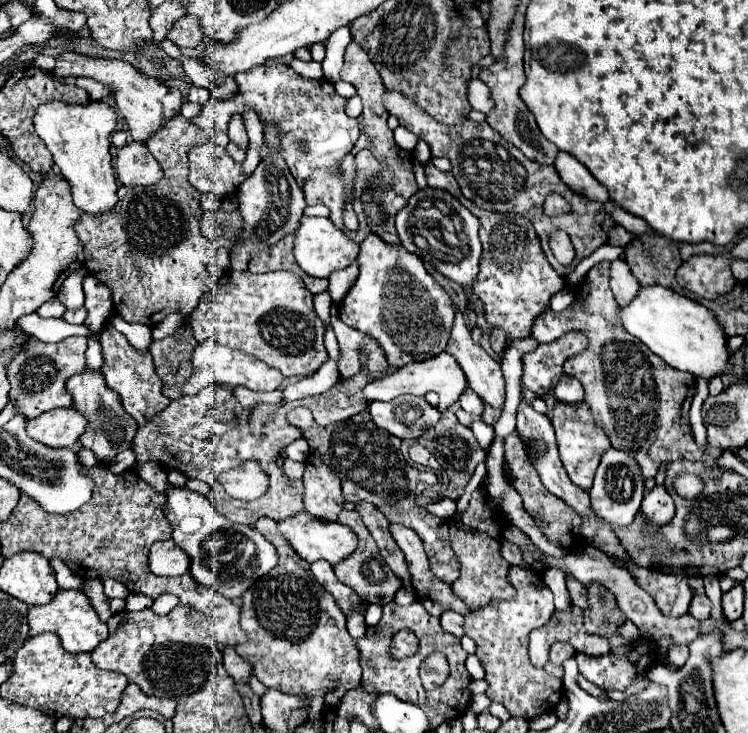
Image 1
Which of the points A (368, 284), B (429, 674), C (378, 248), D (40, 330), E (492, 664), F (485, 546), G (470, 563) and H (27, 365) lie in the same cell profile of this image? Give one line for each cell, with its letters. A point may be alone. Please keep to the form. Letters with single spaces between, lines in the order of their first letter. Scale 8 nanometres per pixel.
A C
B
D
E
F G
H

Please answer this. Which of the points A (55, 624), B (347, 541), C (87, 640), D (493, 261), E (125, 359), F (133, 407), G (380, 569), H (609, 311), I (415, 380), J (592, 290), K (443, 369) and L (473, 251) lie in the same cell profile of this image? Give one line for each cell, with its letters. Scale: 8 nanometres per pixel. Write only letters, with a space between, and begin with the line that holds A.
A C
B
D
E F
G
H J
I K
L

